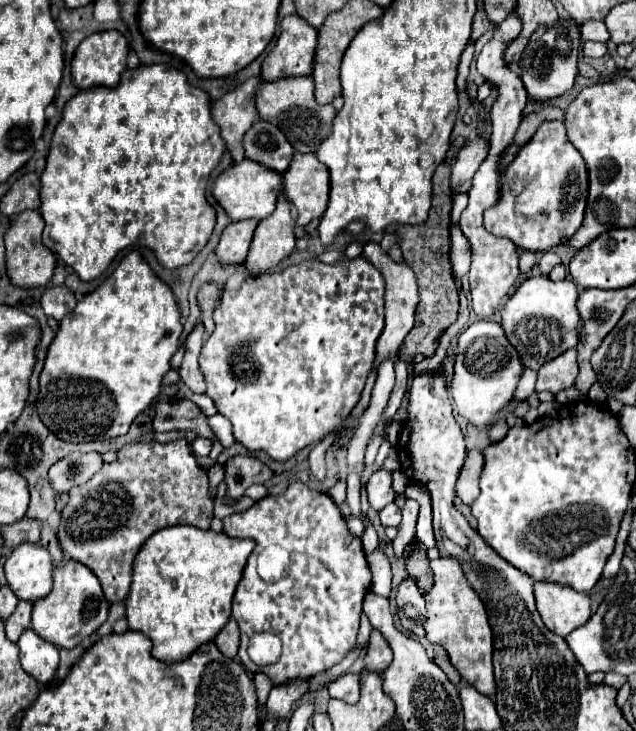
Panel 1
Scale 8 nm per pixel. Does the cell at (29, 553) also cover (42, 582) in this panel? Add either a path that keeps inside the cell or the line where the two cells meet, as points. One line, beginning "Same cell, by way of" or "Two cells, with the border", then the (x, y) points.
Same cell, by way of (37, 569)

